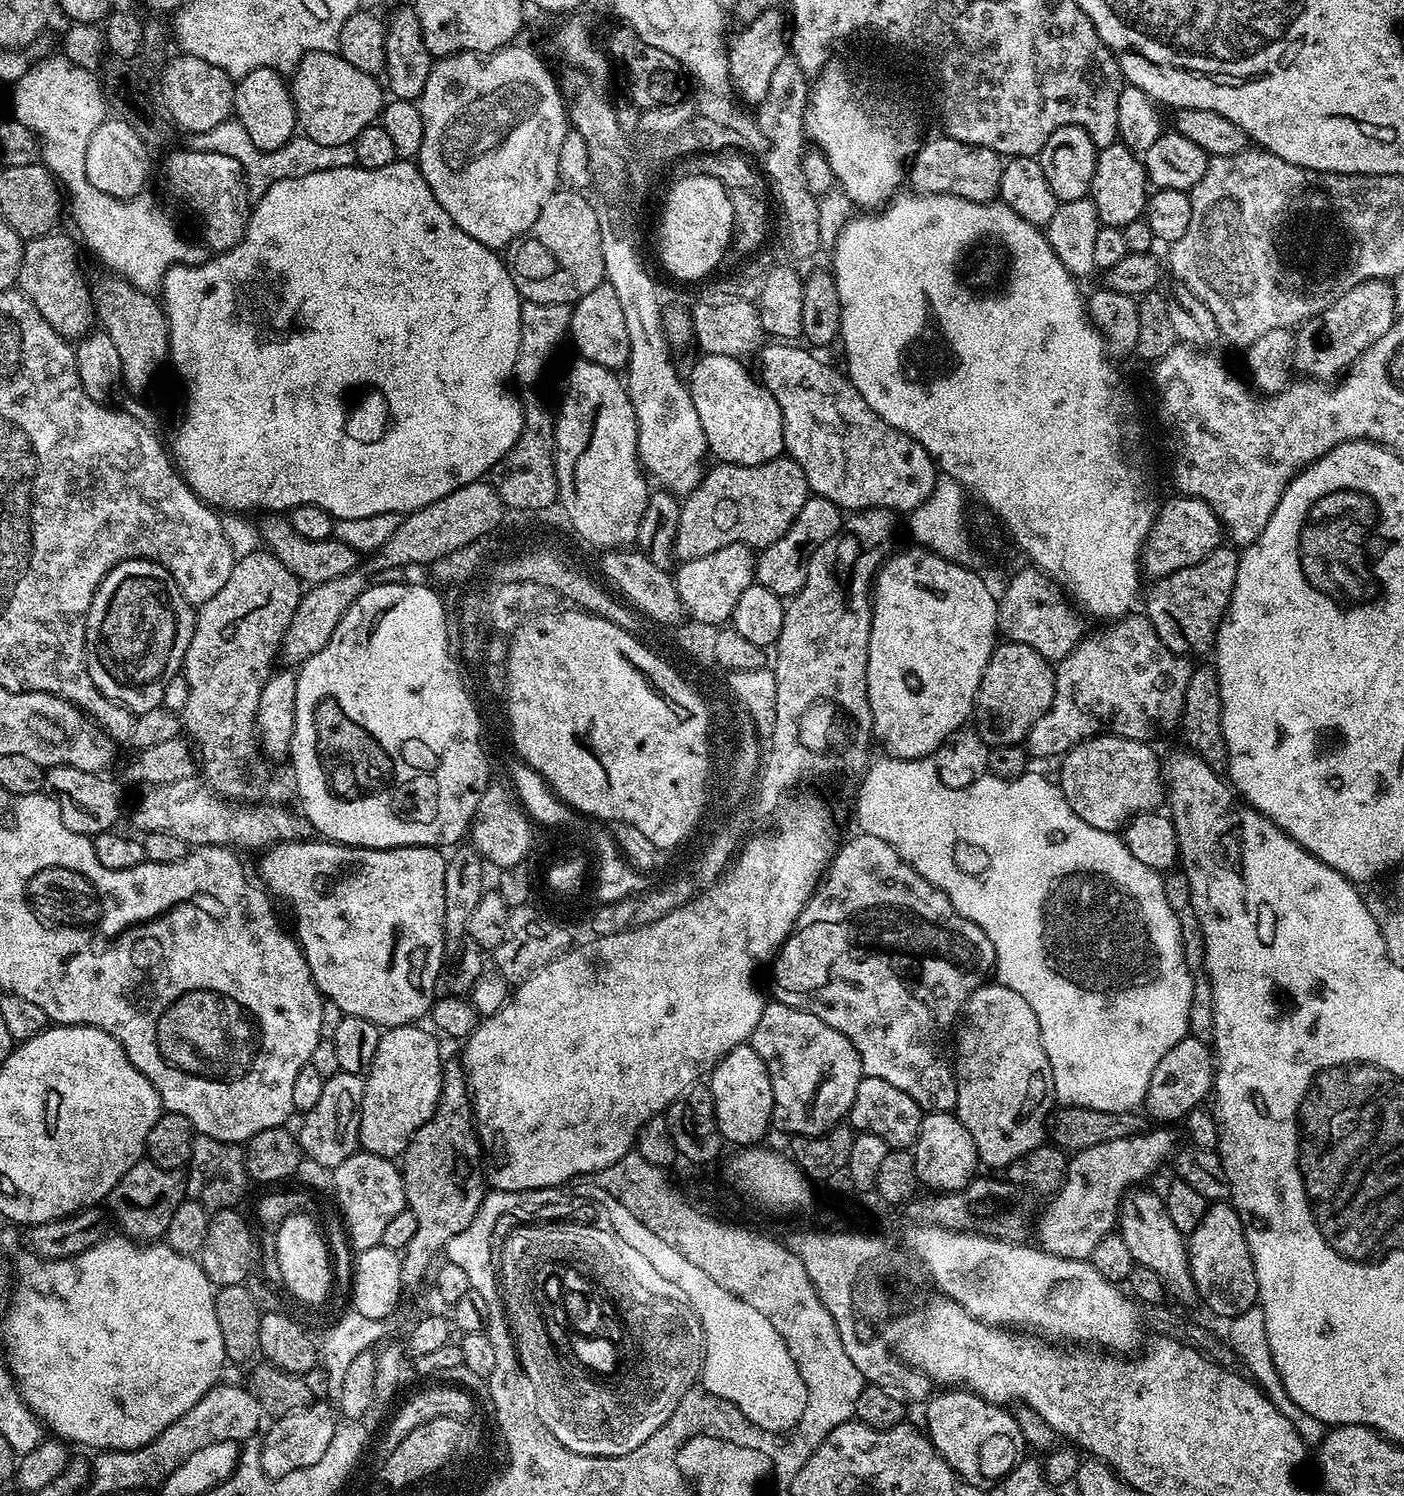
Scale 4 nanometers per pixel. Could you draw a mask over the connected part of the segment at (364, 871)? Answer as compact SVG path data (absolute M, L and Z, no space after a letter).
M311 838L306 840L294 840L288 843L276 844L271 848L267 849L260 857L260 876L259 879L262 881L263 887L267 889L269 893L277 901L285 900L286 903L292 904L292 912L296 915L296 932L294 928L294 936L298 941L300 949L304 952L304 957L306 958L306 962L310 966L310 970L312 971L312 977L314 978L314 982L316 983L317 988L320 989L321 993L327 999L333 1000L340 1009L344 1012L346 1016L357 1016L358 1018L366 1018L370 1022L374 1022L381 1029L385 1028L397 1028L398 1026L402 1026L403 1024L416 1024L417 1022L423 1021L420 1020L429 1015L432 1011L432 1002L437 999L438 991L436 992L436 984L432 980L436 980L440 976L440 967L443 966L444 962L446 962L446 955L444 953L444 930L443 930L443 916L445 911L445 903L442 901L443 898L443 886L441 884L441 875L442 869L445 866L446 856L445 853L442 854L440 852L441 849L436 846L417 846L415 848L358 848L350 844L338 844L335 842L329 842L324 838Z

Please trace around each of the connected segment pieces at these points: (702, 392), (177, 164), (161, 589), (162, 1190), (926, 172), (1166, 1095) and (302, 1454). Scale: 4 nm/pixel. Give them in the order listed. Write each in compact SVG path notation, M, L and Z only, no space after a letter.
M701 355L701 360L697 362L692 368L692 380L690 379L690 391L692 394L692 401L694 402L694 410L698 410L698 422L702 422L702 430L706 434L706 442L710 449L711 455L716 455L717 461L725 464L745 464L746 466L754 466L755 464L765 464L771 460L776 459L777 456L784 452L784 427L782 426L782 410L778 410L778 402L774 402L774 398L764 385L760 383L755 375L752 376L743 368L741 361L734 357L722 357Z
M174 151L167 153L168 161L164 164L164 180L169 190L196 208L200 224L204 227L203 243L216 254L231 252L234 245L244 239L250 217L250 195L242 166L226 154Z
M123 560L106 574L92 599L86 618L84 642L88 673L98 691L133 714L154 710L164 703L170 678L181 671L184 655L194 634L197 609L189 604L178 582L153 560Z
M145 1158L114 1186L110 1197L110 1216L121 1233L137 1242L156 1242L167 1233L174 1210L186 1199L186 1180L177 1169L163 1168Z
M947 134L941 137L941 140L932 140L929 144L921 143L912 157L906 172L907 183L912 183L911 191L922 196L957 196L979 204L995 201L1000 194L1005 166L1000 153L986 146L953 140Z
M1187 1035L1182 1042L1178 1042L1178 1046L1166 1050L1166 1054L1162 1054L1162 1062L1154 1066L1154 1074L1150 1074L1150 1086L1146 1086L1143 1107L1153 1121L1183 1121L1190 1114L1190 1110L1201 1107L1207 1101L1204 1100L1207 1096L1209 1099L1213 1088L1213 1049L1198 1038Z
M313 1402L299 1412L291 1412L288 1416L273 1419L272 1429L265 1431L264 1444L259 1445L262 1470L273 1480L280 1480L294 1470L302 1470L314 1466L326 1454L330 1446L330 1438L334 1438L334 1430L338 1423L338 1412L328 1402Z

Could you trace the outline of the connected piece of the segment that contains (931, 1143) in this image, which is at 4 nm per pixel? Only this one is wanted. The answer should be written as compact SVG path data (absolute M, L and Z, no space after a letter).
M928 1112L925 1115L916 1136L914 1155L921 1185L925 1189L933 1188L936 1194L960 1192L977 1175L978 1159L974 1140L952 1112Z

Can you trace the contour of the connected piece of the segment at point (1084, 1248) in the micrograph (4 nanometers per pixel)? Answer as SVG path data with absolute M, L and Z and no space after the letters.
M1156 1126L1142 1136L1118 1138L1118 1142L1102 1142L1102 1146L1090 1146L1075 1153L1068 1162L1068 1176L1060 1191L1047 1201L1048 1209L1040 1216L1036 1224L1036 1236L1039 1247L1045 1252L1070 1258L1071 1260L1088 1260L1094 1254L1094 1246L1102 1238L1113 1235L1120 1215L1120 1201L1129 1190L1135 1189L1147 1176L1152 1176L1168 1160L1168 1155L1177 1151L1176 1140L1167 1132L1167 1127Z

